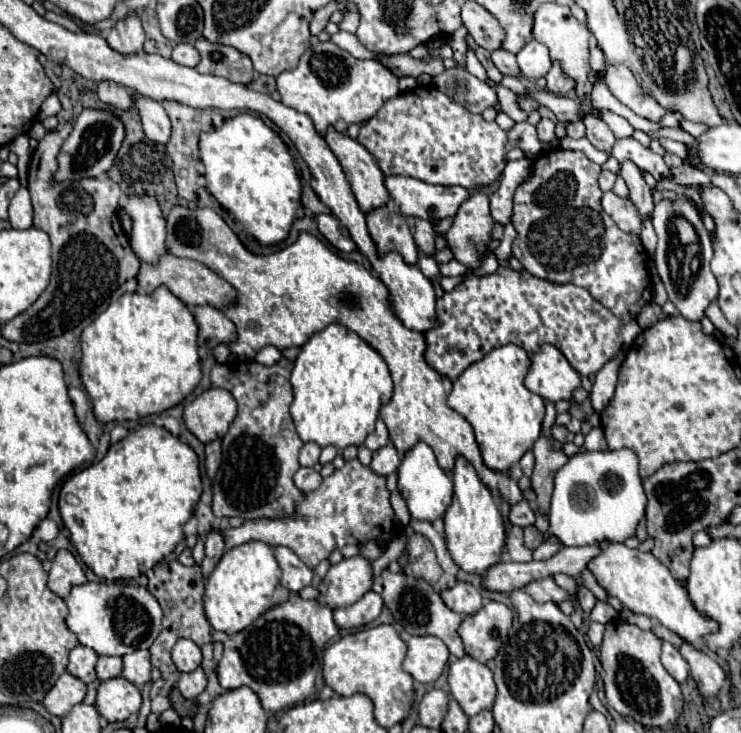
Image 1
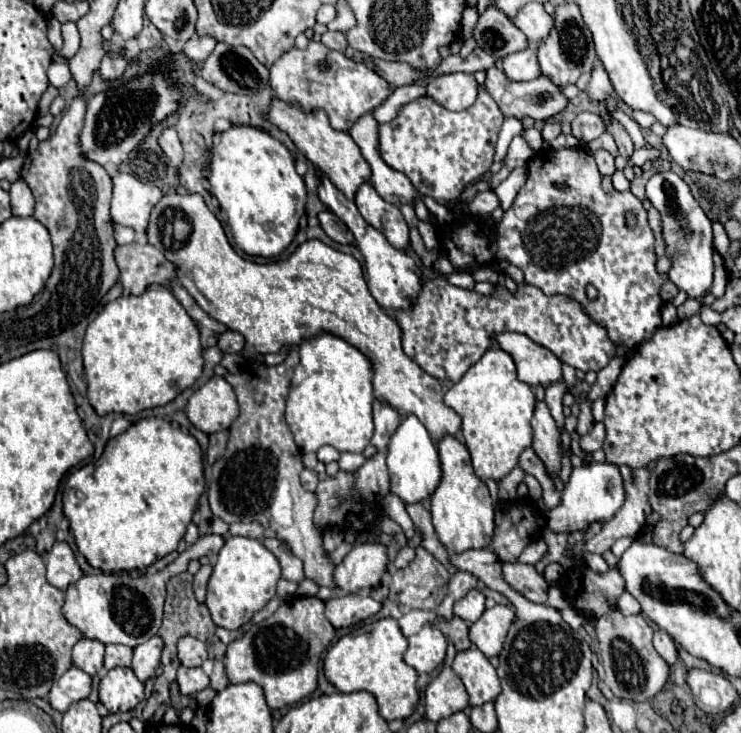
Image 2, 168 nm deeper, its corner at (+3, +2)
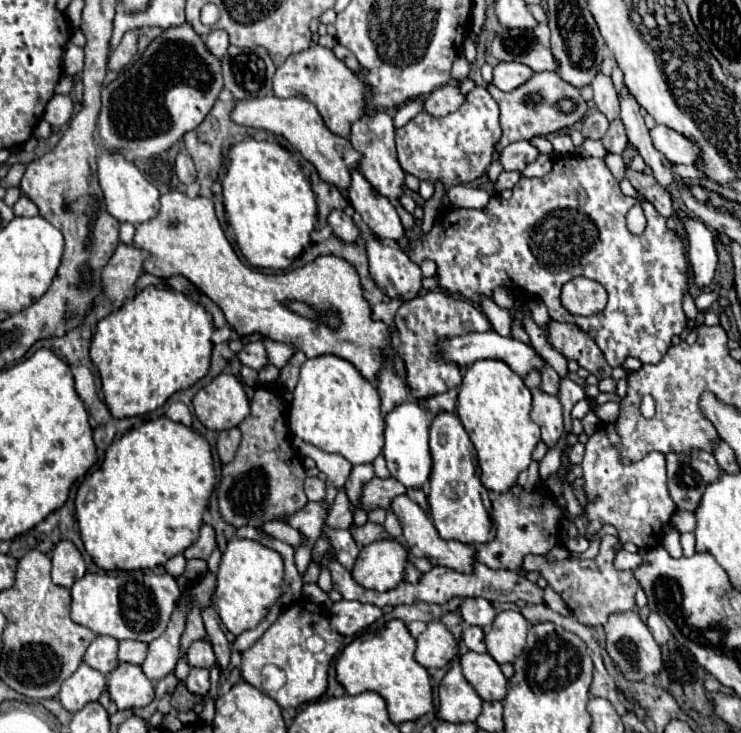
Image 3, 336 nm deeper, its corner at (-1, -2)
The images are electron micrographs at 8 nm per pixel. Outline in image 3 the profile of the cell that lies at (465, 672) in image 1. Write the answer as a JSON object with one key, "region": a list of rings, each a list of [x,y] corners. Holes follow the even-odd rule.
{"region":[[[465,651],[459,655],[461,671],[483,701],[501,701],[507,695],[507,679],[489,653]]]}

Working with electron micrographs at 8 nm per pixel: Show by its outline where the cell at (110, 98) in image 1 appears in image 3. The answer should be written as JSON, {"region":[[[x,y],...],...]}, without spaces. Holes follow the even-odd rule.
{"region":[[[127,31],[123,35],[121,43],[117,45],[117,49],[109,57],[109,69],[119,71],[121,67],[125,67],[133,59],[135,53],[137,53],[137,35],[135,35],[135,31]]]}

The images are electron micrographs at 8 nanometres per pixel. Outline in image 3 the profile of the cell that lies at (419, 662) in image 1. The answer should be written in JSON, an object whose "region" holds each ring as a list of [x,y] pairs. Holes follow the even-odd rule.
{"region":[[[433,621],[427,629],[417,637],[417,651],[415,659],[431,669],[431,667],[445,667],[457,655],[457,641],[453,633],[441,621]]]}

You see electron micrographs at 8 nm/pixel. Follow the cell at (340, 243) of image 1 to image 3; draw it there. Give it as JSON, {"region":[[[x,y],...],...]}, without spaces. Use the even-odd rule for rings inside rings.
{"region":[[[335,209],[329,215],[329,227],[333,229],[333,235],[339,237],[341,241],[357,241],[359,239],[359,229],[355,225],[355,221],[343,211],[343,209]]]}

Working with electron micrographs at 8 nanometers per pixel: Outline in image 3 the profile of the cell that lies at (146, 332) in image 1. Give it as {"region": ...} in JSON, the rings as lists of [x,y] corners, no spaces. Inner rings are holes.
{"region":[[[145,287],[121,309],[101,319],[93,341],[91,361],[99,369],[105,403],[115,419],[135,417],[161,407],[173,393],[191,387],[207,375],[211,361],[211,313],[185,293]]]}

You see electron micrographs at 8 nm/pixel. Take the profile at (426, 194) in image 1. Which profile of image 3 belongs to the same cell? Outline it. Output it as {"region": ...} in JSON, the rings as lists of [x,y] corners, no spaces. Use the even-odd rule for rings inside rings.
{"region":[[[379,111],[375,113],[375,117],[361,117],[359,121],[355,121],[351,125],[351,135],[349,141],[353,145],[353,149],[359,149],[361,153],[361,161],[359,161],[359,171],[363,173],[363,177],[385,197],[389,199],[399,199],[401,197],[401,185],[403,185],[403,169],[397,161],[397,153],[395,153],[395,127],[393,127],[393,119],[385,113]]]}

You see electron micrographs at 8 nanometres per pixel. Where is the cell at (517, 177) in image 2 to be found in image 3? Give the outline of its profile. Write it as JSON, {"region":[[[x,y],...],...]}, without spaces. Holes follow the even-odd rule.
{"region":[[[553,153],[551,155],[539,155],[531,165],[527,165],[525,169],[523,169],[523,177],[543,177],[545,173],[549,173],[551,171],[551,167],[553,167]]]}

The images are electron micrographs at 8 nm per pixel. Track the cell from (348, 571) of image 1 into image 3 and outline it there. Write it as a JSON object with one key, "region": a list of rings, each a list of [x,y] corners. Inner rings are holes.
{"region":[[[381,539],[361,549],[353,579],[375,591],[389,591],[405,579],[407,549],[395,539]]]}

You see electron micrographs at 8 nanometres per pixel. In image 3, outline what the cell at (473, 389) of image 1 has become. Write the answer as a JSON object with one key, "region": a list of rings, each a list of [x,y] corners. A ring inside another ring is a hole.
{"region":[[[475,361],[467,367],[457,397],[457,415],[475,445],[481,467],[481,483],[495,493],[505,493],[517,483],[517,475],[533,461],[531,453],[541,439],[539,425],[529,417],[531,391],[523,379],[503,361]]]}

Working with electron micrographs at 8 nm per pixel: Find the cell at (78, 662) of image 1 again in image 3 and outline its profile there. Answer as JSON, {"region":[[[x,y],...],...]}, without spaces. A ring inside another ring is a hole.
{"region":[[[101,635],[89,645],[89,649],[85,651],[83,661],[87,665],[91,665],[93,669],[99,669],[101,673],[111,673],[119,665],[117,649],[119,649],[119,641],[117,639]]]}

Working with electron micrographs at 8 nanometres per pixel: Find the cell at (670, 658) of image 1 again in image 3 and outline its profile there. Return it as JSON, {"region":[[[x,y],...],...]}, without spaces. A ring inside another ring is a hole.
{"region":[[[651,613],[651,615],[649,615],[649,619],[647,619],[647,627],[649,627],[651,635],[655,637],[655,641],[657,641],[659,645],[665,645],[665,643],[669,641],[671,631],[669,631],[669,627],[665,625],[665,621],[659,617],[659,613]]]}

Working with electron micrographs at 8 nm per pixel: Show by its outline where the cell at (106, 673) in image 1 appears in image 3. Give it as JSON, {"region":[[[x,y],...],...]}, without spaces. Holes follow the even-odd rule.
{"region":[[[121,641],[119,643],[119,661],[141,665],[145,661],[149,645],[143,641]]]}

